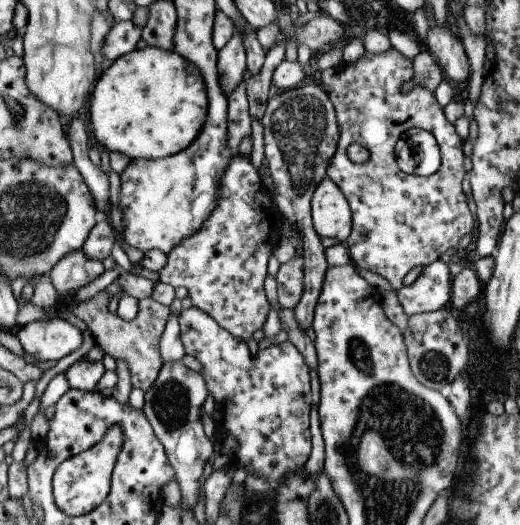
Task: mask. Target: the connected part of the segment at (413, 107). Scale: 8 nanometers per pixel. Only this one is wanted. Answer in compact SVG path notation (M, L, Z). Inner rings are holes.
M396 49L384 53L365 52L358 63L346 65L340 62L334 67L324 69L320 75L320 88L332 103L338 129L338 141L334 155L328 163L325 178L330 179L344 195L351 213L351 231L344 242L350 263L356 268L366 269L384 277L396 292L403 286L402 277L416 265L422 267L439 260L448 249L456 249L460 239L470 234L474 221L467 209L461 183L466 177L463 167L463 140L458 137L453 125L444 119L443 108L434 99L433 93L424 87L413 87L407 93L401 92L401 85L412 79L412 59L404 59ZM421 128L435 138L439 155L439 169L426 177L414 177L402 173L394 161L394 143L406 129ZM358 143L368 151L364 163L350 163L346 157L346 147Z

